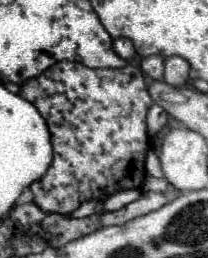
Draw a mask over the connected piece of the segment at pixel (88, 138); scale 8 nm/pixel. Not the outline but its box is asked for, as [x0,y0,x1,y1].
[20,62,152,214]

